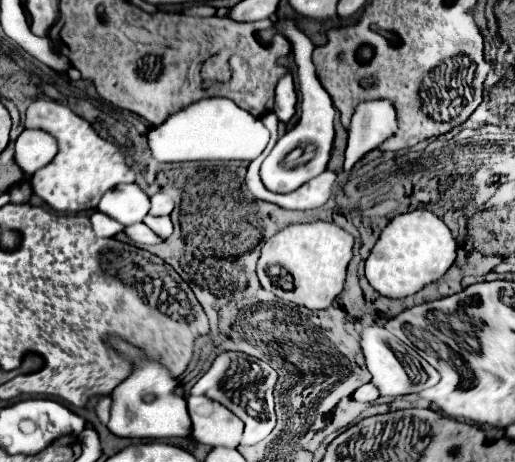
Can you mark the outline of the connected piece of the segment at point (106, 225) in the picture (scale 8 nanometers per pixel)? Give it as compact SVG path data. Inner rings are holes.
M98 210L92 212L90 222L92 222L92 228L94 228L96 236L102 236L102 238L112 238L114 234L118 234L118 232L124 230L124 226L120 222L112 220L110 216L106 216L106 214L98 212Z

